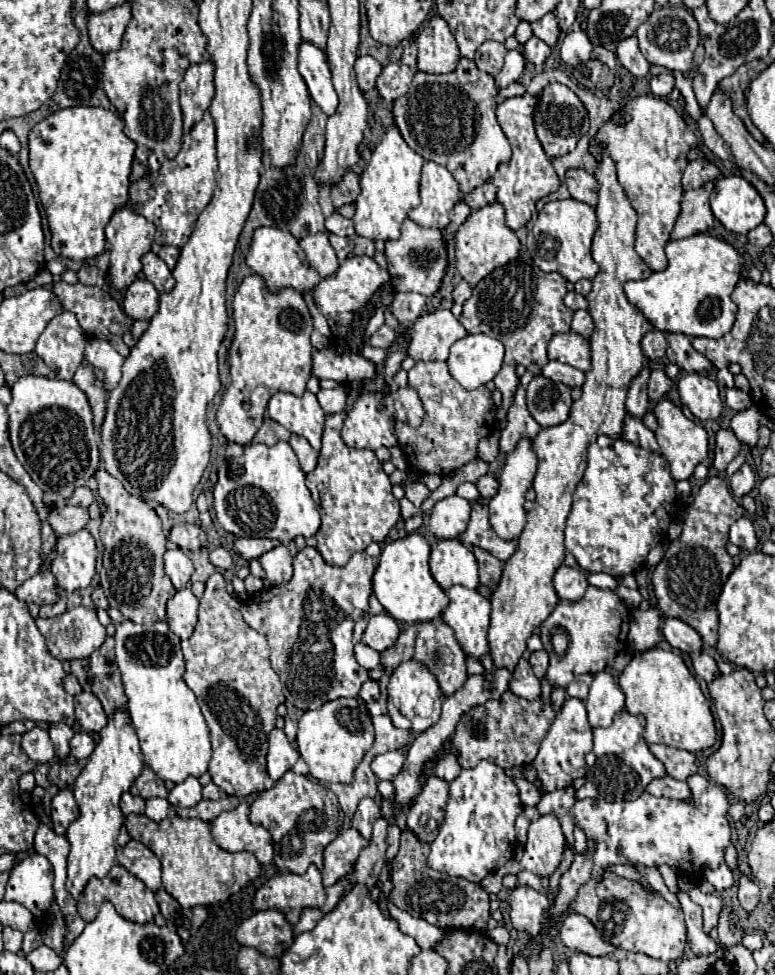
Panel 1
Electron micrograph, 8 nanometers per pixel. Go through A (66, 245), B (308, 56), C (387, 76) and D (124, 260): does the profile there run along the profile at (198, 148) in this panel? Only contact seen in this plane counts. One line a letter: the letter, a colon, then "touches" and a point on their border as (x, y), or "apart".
A: touches (128, 193)
B: apart
C: apart
D: touches (146, 218)

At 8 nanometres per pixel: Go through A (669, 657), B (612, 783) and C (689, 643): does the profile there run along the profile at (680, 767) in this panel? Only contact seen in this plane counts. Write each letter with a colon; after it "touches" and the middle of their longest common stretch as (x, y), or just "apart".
A: touches (673, 746)
B: touches (657, 758)
C: apart

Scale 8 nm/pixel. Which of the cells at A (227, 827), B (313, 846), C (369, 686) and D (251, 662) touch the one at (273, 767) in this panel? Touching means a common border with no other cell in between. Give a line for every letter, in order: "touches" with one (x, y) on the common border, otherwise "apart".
A: apart
B: touches (283, 774)
C: apart
D: touches (267, 750)

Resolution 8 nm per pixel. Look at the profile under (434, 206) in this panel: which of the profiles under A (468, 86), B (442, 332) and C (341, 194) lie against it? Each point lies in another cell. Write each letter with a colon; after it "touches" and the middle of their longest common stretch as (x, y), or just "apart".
A: touches (458, 184)
B: apart
C: apart

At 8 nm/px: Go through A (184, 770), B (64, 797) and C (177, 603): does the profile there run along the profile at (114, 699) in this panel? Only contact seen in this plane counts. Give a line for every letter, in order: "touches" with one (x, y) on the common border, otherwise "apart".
A: touches (119, 670)
B: apart
C: apart

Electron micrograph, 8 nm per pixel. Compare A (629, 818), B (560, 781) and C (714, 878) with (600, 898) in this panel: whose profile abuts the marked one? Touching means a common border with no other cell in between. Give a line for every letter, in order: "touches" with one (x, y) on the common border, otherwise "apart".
A: touches (598, 881)
B: apart
C: apart

